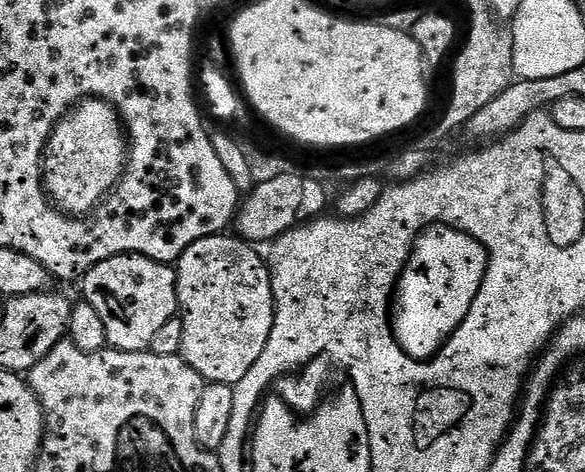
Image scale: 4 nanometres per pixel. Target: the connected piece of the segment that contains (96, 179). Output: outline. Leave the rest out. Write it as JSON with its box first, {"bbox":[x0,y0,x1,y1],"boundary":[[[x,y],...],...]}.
{"bbox":[44,98,128,218],"boundary":[[[93,98],[88,100],[82,100],[78,104],[75,104],[65,116],[62,117],[62,121],[58,123],[52,130],[50,135],[50,140],[46,144],[46,150],[44,153],[44,187],[52,197],[53,203],[57,205],[61,211],[75,217],[82,218],[87,214],[94,211],[111,192],[118,185],[118,181],[122,179],[122,170],[126,166],[126,161],[128,159],[128,140],[124,135],[124,125],[122,122],[122,117],[119,116],[118,111],[115,110],[113,104],[108,100],[95,100]]]}

